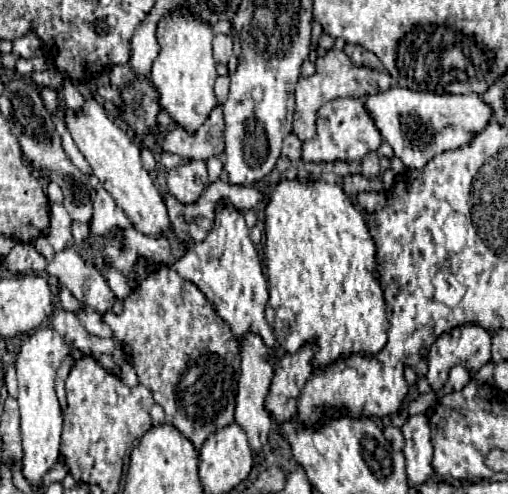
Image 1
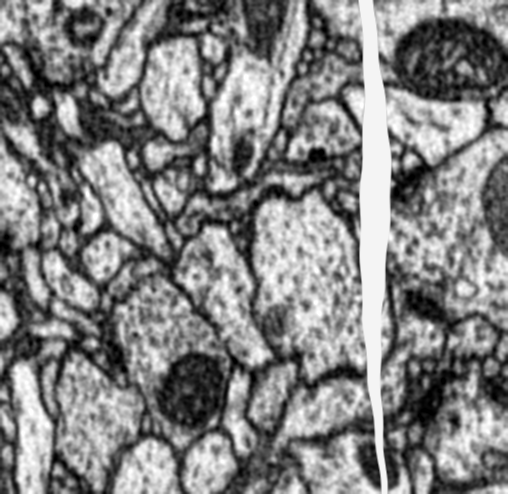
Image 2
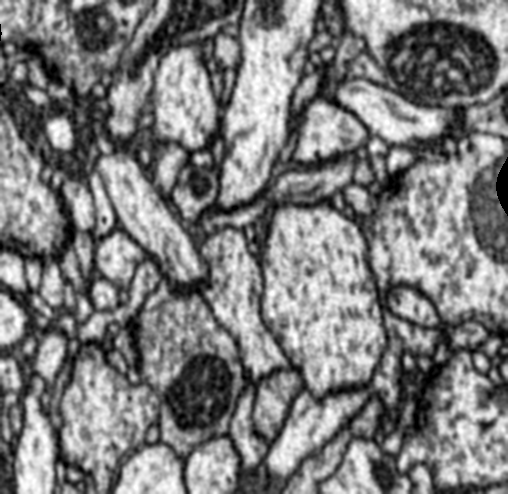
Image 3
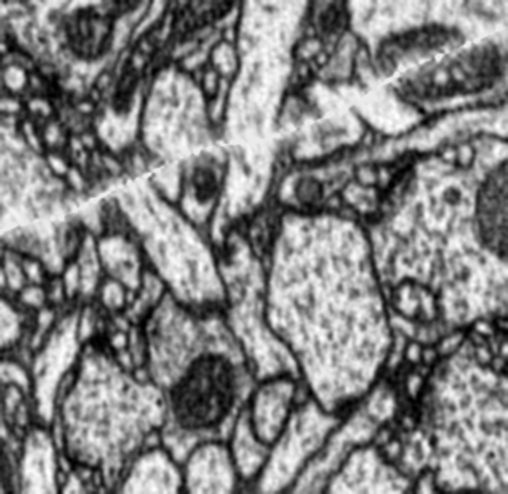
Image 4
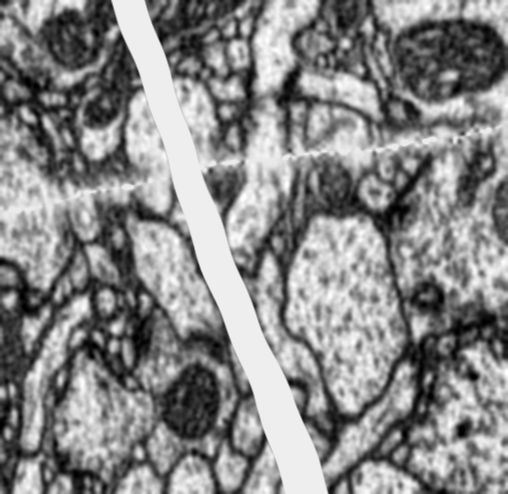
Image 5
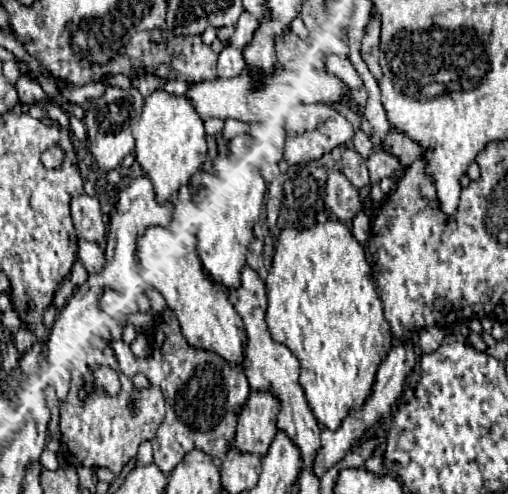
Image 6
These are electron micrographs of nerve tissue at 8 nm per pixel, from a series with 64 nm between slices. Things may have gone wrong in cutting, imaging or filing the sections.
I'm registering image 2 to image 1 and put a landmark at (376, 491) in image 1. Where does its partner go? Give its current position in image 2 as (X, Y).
(373, 491)

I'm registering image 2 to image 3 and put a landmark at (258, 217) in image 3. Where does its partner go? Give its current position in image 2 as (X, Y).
(243, 218)

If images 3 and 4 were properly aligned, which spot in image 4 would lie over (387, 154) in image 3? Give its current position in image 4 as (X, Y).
(392, 151)

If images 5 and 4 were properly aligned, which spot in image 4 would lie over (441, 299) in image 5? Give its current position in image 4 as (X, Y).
(425, 302)

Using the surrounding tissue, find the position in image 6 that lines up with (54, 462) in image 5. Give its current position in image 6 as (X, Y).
(61, 455)

